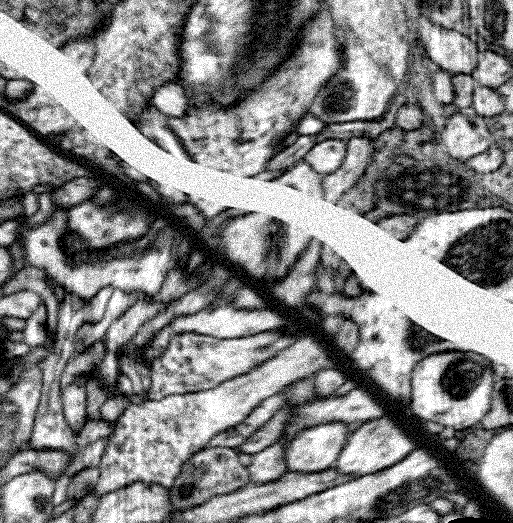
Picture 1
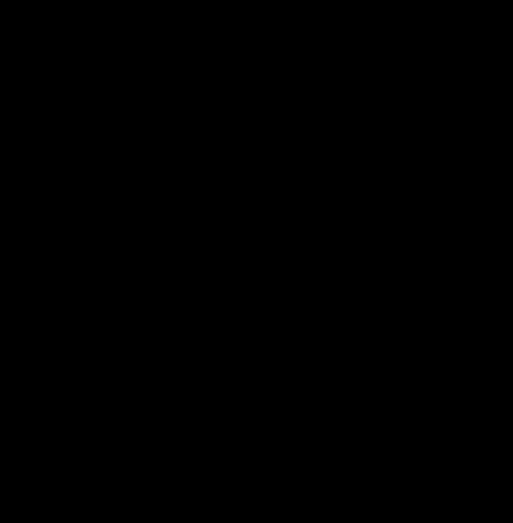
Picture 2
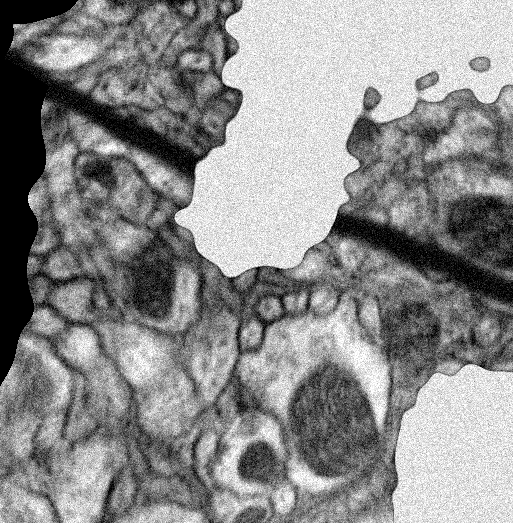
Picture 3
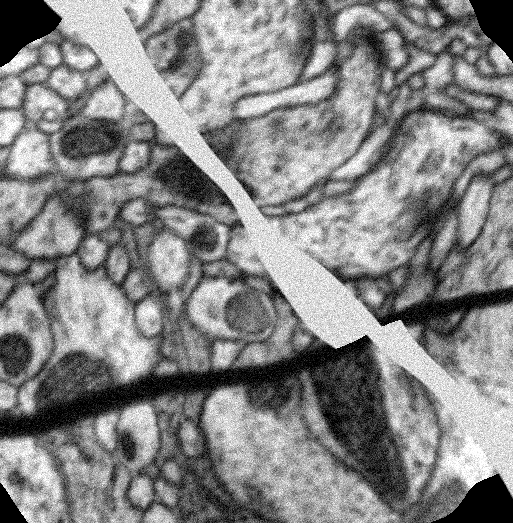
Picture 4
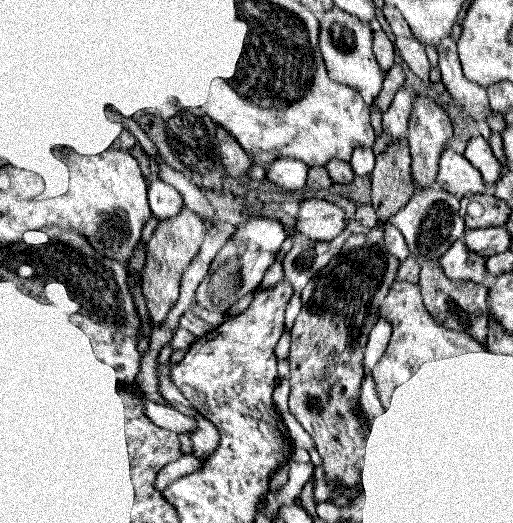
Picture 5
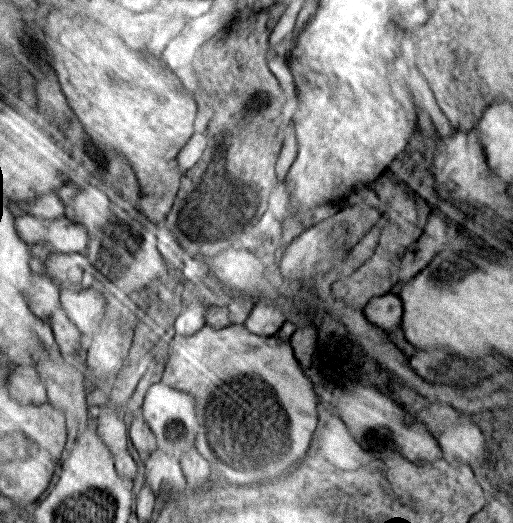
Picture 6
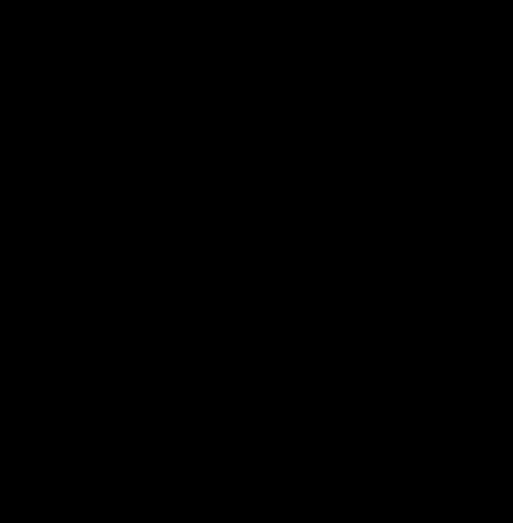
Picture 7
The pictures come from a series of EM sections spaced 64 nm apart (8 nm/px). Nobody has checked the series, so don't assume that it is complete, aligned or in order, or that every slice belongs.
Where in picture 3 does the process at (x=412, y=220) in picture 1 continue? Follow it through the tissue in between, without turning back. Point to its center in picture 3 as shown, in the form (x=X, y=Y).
(x=369, y=315)

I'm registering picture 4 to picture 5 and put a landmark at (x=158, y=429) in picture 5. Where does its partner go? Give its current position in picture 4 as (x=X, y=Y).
(x=486, y=223)

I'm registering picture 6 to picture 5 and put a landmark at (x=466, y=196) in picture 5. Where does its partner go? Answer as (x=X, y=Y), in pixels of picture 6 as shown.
(x=82, y=289)

